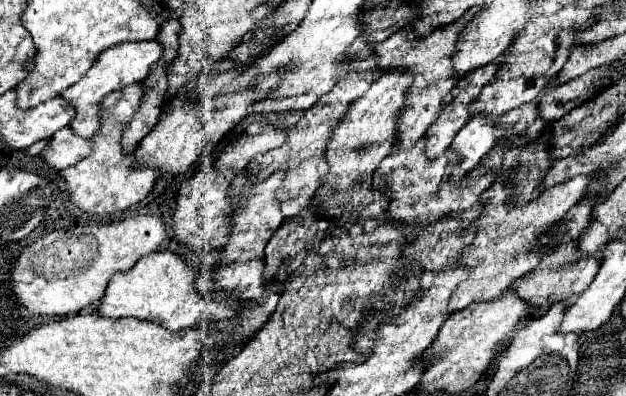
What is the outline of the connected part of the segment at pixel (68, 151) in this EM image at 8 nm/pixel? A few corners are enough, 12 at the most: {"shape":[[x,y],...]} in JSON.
{"shape":[[71,127],[51,137],[41,157],[61,171],[91,153]]}

